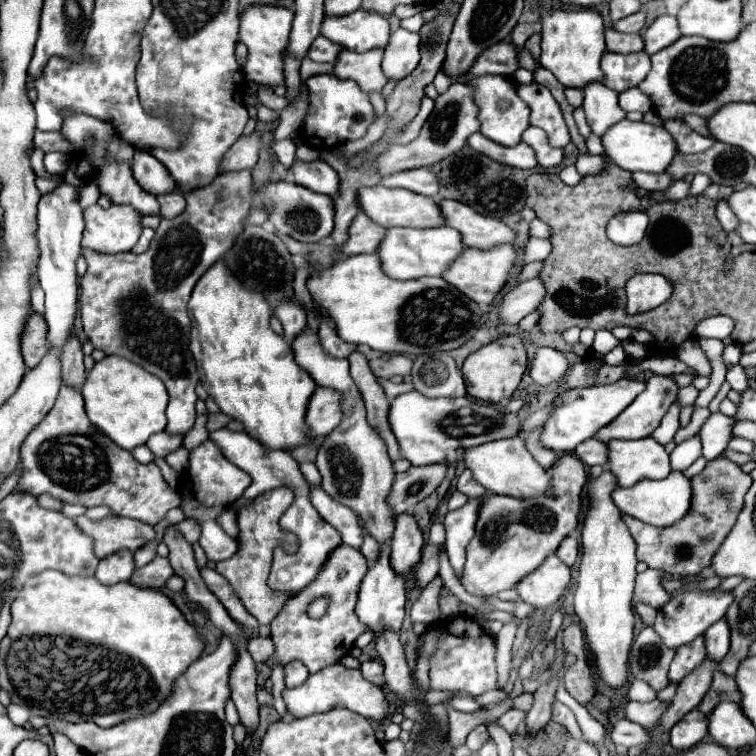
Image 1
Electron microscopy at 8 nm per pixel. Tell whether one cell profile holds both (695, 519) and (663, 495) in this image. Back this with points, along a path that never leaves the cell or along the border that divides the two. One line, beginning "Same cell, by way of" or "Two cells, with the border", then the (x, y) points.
Two cells, with the border (622, 514), (630, 515), (647, 525), (658, 528), (676, 525), (689, 513), (692, 507), (692, 485), (690, 478)

